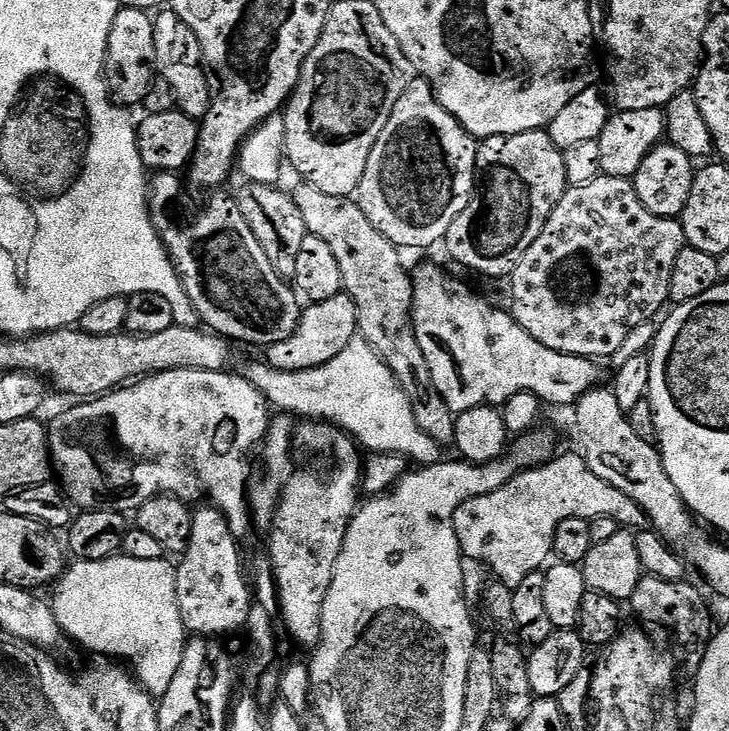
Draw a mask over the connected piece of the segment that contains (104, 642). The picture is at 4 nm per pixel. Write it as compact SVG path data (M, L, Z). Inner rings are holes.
M123 554L105 560L76 560L55 585L56 597L50 600L67 639L123 662L153 698L162 698L170 690L186 647L176 569L168 563L167 559L141 562Z

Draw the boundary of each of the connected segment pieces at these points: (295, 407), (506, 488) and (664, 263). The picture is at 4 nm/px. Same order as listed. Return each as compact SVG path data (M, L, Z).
M357 338L321 368L305 372L287 372L271 368L267 362L248 364L243 375L266 398L277 413L293 418L307 418L312 422L327 422L347 432L361 449L372 454L402 456L405 461L417 460L417 465L441 463L442 446L418 426L410 398L402 390L390 366L368 345Z
M557 455L555 459L539 468L531 468L521 471L519 476L504 484L494 492L488 492L485 496L470 498L465 507L456 513L456 533L460 539L460 551L469 561L481 560L488 564L492 572L497 572L499 583L505 584L510 589L515 589L530 574L541 571L549 558L553 555L555 546L555 534L558 526L566 519L597 520L598 517L614 518L621 526L628 530L640 530L649 523L648 515L642 506L622 490L610 486L594 470L590 470L587 460L583 455L576 456Z
M600 175L590 181L589 184L569 187L564 197L558 202L554 214L550 214L542 234L538 234L538 242L534 242L534 246L530 246L530 250L526 250L526 258L522 258L522 262L518 262L518 266L512 271L510 277L510 283L512 283L512 305L510 305L512 317L516 319L518 326L522 326L522 330L526 330L526 334L530 334L530 338L542 342L542 346L550 346L550 350L558 350L562 354L570 354L571 356L587 356L589 358L605 356L605 358L611 358L619 350L619 347L626 342L626 338L629 338L630 332L635 327L642 326L656 318L660 312L660 307L664 303L666 305L669 303L670 278L674 278L674 262L678 262L678 254L682 254L685 247L681 221L670 216L656 216L650 210L646 210L646 206L642 206L642 198L638 198L636 185L631 179L622 176Z

